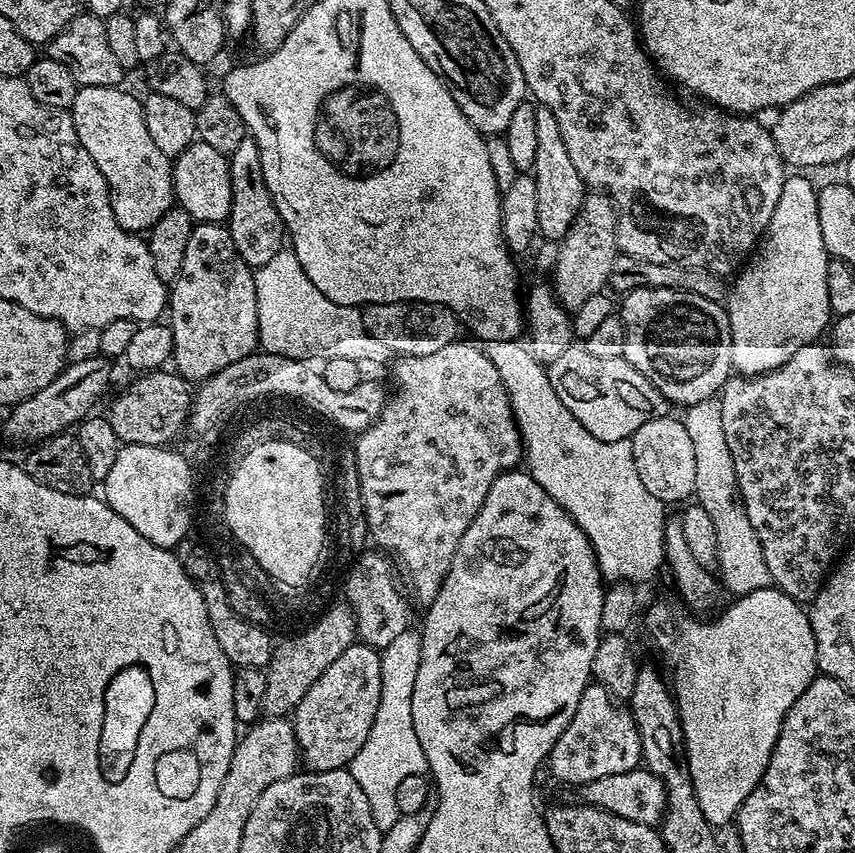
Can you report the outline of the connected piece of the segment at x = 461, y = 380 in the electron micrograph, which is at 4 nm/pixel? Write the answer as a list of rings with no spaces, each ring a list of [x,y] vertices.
[[[457,342],[450,346],[442,346],[442,350],[438,350],[435,354],[399,357],[391,365],[391,368],[393,367],[392,388],[390,384],[391,395],[387,397],[384,408],[380,411],[380,417],[365,432],[359,433],[354,440],[367,535],[372,544],[376,543],[373,545],[379,551],[391,557],[398,569],[399,579],[403,583],[404,580],[408,583],[409,589],[407,588],[407,591],[410,593],[411,599],[415,603],[417,600],[421,606],[427,606],[434,602],[434,598],[450,570],[452,559],[458,550],[458,542],[462,542],[462,534],[466,534],[466,530],[470,530],[470,522],[474,522],[478,510],[484,504],[484,499],[488,497],[488,491],[494,478],[498,478],[503,472],[513,471],[519,465],[516,463],[519,460],[521,463],[525,459],[524,442],[520,439],[520,428],[516,425],[516,418],[512,413],[512,402],[508,397],[508,390],[502,380],[502,374],[498,374],[494,362],[490,362],[490,358],[486,358],[483,347],[479,343],[471,343]]]

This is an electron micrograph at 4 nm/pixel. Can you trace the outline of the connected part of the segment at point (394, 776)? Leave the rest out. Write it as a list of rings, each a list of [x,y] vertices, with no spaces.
[[[409,630],[398,634],[390,646],[380,652],[382,666],[382,694],[378,702],[378,711],[374,714],[374,726],[370,726],[370,734],[366,734],[366,742],[362,742],[362,750],[354,754],[350,771],[354,782],[362,786],[362,794],[366,794],[366,802],[370,802],[370,814],[374,814],[374,822],[380,827],[381,833],[390,830],[399,818],[398,801],[394,794],[398,794],[398,786],[405,778],[422,776],[428,772],[426,750],[422,750],[422,742],[418,742],[418,734],[414,730],[414,681],[418,678],[418,662],[422,662],[422,642],[420,632]]]

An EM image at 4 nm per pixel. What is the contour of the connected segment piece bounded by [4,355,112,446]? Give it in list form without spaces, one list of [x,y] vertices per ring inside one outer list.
[[[103,355],[92,356],[88,360],[77,360],[69,363],[64,371],[58,373],[50,386],[42,386],[30,398],[15,405],[4,420],[4,432],[20,444],[35,446],[41,440],[61,435],[65,430],[72,430],[79,425],[85,416],[100,400],[100,395],[108,388],[112,380],[112,368]]]

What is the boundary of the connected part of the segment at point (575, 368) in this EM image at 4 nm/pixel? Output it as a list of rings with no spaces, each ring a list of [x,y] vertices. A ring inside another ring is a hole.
[[[583,346],[567,348],[546,371],[550,378],[550,386],[554,386],[554,394],[602,442],[618,442],[631,438],[642,426],[642,422],[650,422],[654,418],[669,415],[670,402],[656,387],[646,379],[623,356],[618,358],[597,358],[587,352]]]

